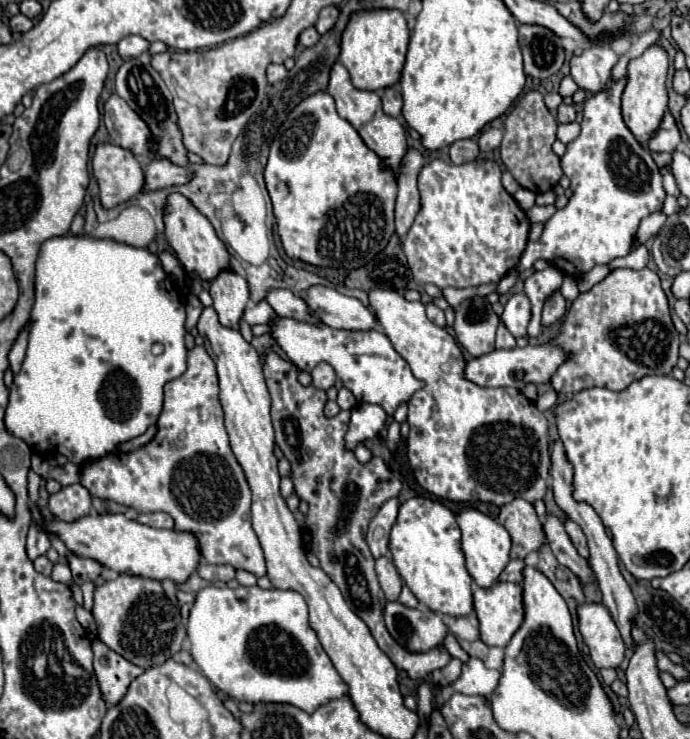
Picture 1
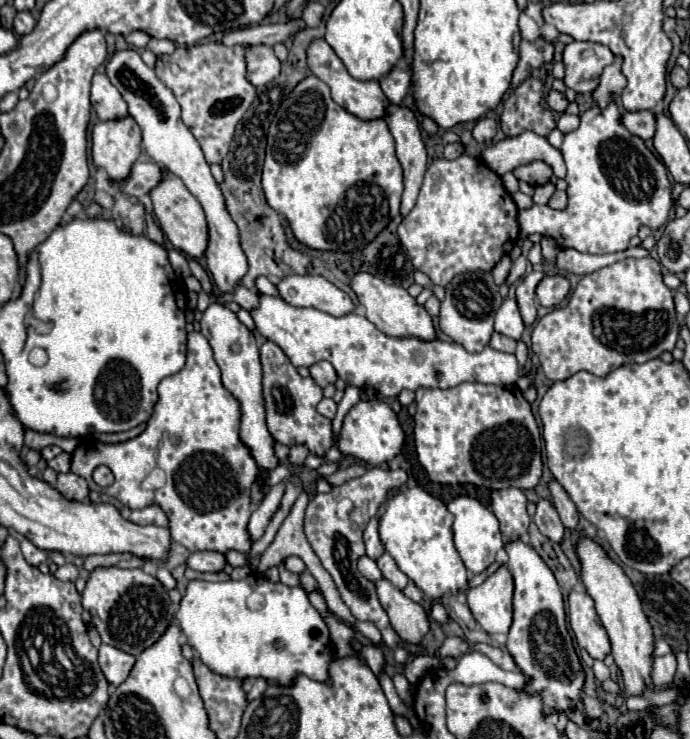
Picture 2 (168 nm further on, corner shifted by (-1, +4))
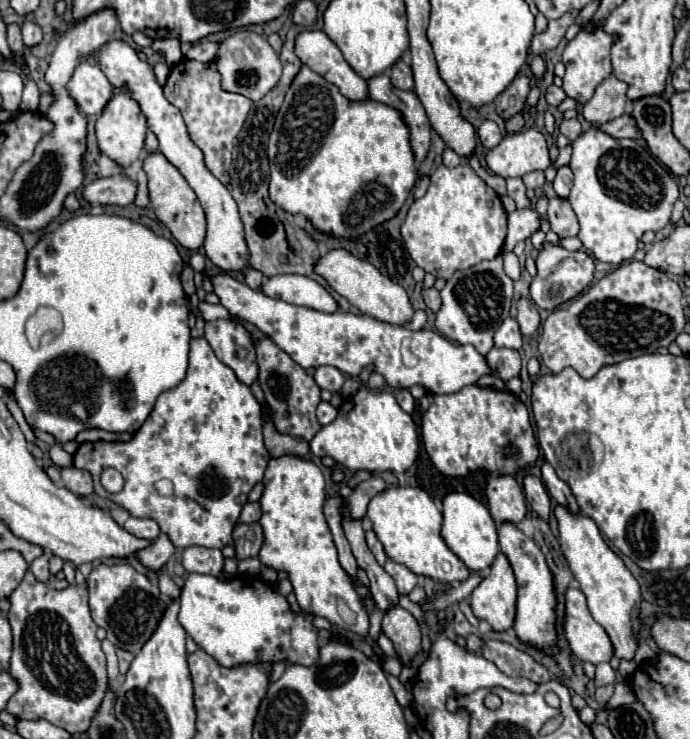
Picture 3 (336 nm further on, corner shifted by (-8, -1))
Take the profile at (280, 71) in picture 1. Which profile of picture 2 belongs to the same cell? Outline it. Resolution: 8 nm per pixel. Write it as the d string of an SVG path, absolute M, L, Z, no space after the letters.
M250 46L244 52L246 78L252 86L264 86L280 74L280 60L270 46Z

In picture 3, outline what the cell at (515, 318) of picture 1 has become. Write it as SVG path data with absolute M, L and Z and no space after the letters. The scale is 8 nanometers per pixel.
M507 317L495 333L495 347L521 349L521 345L523 345L523 335L521 335L519 323L513 317Z

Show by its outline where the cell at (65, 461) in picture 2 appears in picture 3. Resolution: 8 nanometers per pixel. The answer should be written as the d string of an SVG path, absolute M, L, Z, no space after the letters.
M55 443L55 445L51 447L51 461L53 461L59 469L63 469L63 467L73 467L73 457L71 457L69 453L65 453L59 443Z

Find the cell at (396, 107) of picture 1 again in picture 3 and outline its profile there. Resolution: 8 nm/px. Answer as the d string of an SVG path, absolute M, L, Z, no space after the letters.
M399 59L393 67L391 67L391 83L397 87L397 89L407 89L407 91L413 91L413 73L411 73L411 67L407 63L407 59Z

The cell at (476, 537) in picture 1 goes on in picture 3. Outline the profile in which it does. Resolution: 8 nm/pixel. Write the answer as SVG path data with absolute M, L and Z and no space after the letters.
M452 492L443 499L443 529L441 535L447 547L471 569L485 571L499 553L497 525L489 515L487 507L464 492Z

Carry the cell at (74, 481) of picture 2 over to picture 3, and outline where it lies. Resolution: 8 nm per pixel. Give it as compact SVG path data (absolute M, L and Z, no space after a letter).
M67 467L67 469L61 469L61 477L63 477L65 487L69 491L73 491L75 495L85 497L85 495L93 493L93 479L91 479L89 471L83 471L77 467Z

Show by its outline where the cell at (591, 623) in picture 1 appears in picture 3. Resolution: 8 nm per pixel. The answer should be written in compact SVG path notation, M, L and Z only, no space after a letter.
M569 587L565 599L565 635L573 655L581 661L591 661L593 665L609 661L613 657L613 645L605 629L591 617L585 595L579 589Z

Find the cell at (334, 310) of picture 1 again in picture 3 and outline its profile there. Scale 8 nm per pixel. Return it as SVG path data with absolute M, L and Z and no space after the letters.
M275 275L263 281L261 291L269 297L277 297L293 305L311 307L325 313L339 311L339 305L331 293L317 281L303 275Z

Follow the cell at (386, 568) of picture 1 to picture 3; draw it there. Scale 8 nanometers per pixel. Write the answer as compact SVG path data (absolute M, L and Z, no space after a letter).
M391 559L385 563L385 571L395 579L397 589L399 589L401 595L409 595L413 591L413 587L419 583L419 577L415 573L411 573L405 565L399 565Z

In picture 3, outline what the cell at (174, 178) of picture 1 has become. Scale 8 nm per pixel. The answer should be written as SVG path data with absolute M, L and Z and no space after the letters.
M117 173L107 179L97 179L89 183L83 191L83 197L89 203L99 205L131 205L137 195L137 181L133 181L127 173Z

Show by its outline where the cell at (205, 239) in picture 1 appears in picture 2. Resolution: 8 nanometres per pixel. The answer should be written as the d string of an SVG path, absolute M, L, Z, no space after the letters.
M162 166L162 180L150 190L150 200L158 224L172 246L190 258L204 256L204 248L208 246L208 224L204 220L204 210L200 208L200 202L188 192L188 188L184 188L182 180Z

